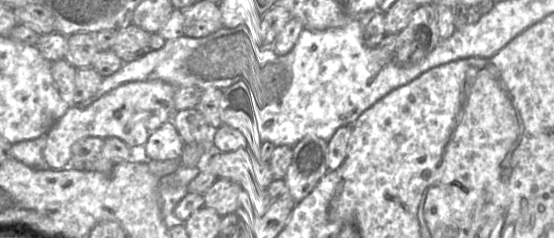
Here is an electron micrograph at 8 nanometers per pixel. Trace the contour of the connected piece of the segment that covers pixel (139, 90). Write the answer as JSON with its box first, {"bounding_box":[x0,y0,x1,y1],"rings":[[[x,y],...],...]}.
{"bounding_box":[43,80,175,169],"rings":[[[162,80],[132,81],[107,92],[88,107],[70,106],[46,133],[43,158],[46,166],[63,169],[69,166],[72,146],[87,137],[115,137],[134,150],[143,148],[150,135],[166,122],[172,123],[175,88]]]}

